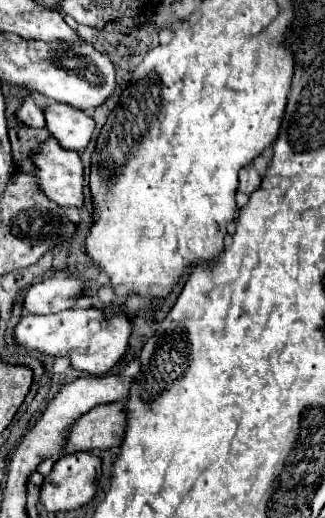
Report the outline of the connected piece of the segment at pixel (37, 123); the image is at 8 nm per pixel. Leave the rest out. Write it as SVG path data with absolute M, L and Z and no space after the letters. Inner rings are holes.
M22 88L21 94L24 96L24 103L20 109L16 112L17 118L27 126L35 129L45 129L46 123L43 114L43 110L38 108L31 96L31 93Z

